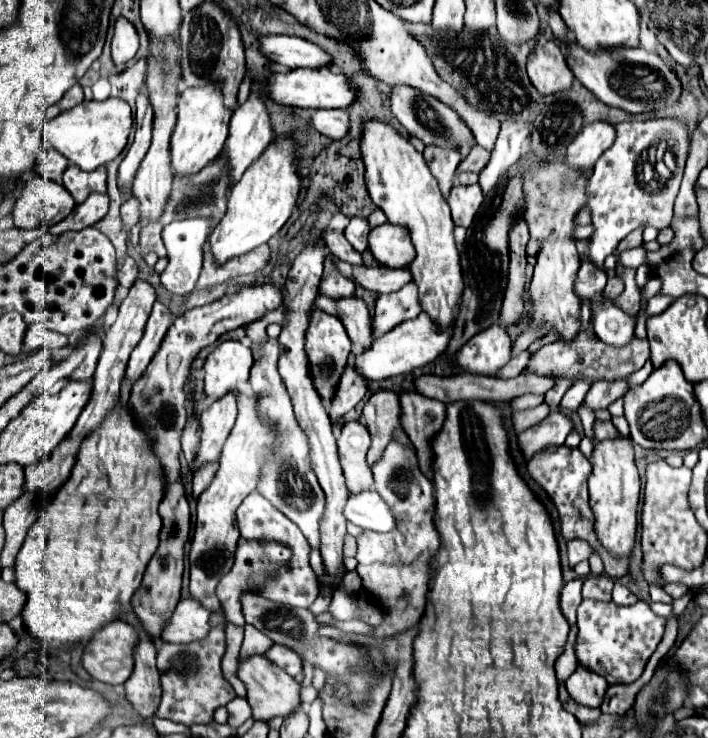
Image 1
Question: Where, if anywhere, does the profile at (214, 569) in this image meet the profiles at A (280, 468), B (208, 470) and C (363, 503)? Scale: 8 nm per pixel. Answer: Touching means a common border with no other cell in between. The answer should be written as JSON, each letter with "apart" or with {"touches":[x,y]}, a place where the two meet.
{"A":{"touches":[268,445]},"B":{"touches":[211,480]},"C":"apart"}

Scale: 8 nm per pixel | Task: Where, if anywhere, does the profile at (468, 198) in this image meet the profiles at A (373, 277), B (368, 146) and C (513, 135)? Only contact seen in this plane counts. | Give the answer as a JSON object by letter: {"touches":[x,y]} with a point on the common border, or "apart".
{"A":"apart","B":{"touches":[450,211]},"C":{"touches":[481,189]}}

